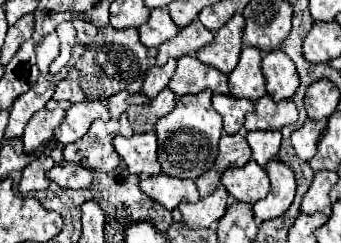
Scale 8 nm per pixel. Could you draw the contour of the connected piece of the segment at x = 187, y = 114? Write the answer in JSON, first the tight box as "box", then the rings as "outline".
{"box":[155,90,223,178],"outline":[[[203,90],[199,94],[185,94],[177,100],[173,112],[157,120],[155,132],[159,138],[159,164],[161,172],[177,178],[199,178],[207,172],[217,158],[217,142],[223,134],[221,116],[211,106],[211,90]]]}

